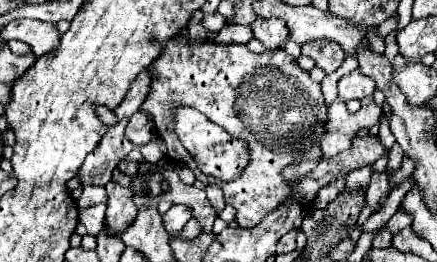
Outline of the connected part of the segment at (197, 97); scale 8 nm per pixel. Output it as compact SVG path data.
M186 30L176 34L162 46L162 54L152 62L150 72L150 90L146 100L142 102L142 112L150 114L158 136L164 140L168 148L168 158L186 164L194 176L206 184L216 184L216 178L210 178L198 170L190 154L184 150L180 140L174 136L172 122L168 110L174 104L186 104L206 114L212 122L220 124L234 138L242 138L250 146L250 164L234 182L220 182L220 190L224 192L226 204L236 208L234 222L240 228L256 226L268 212L272 212L284 198L296 196L304 208L310 208L316 192L336 180L338 176L362 168L366 164L374 164L384 148L378 138L354 138L352 146L342 154L320 160L318 168L302 178L300 186L292 190L284 178L280 176L282 168L290 162L302 158L318 158L318 142L326 122L326 106L320 92L320 84L308 78L308 72L300 70L294 64L294 58L284 50L268 50L262 54L254 54L246 44L216 44L210 38L190 40Z

